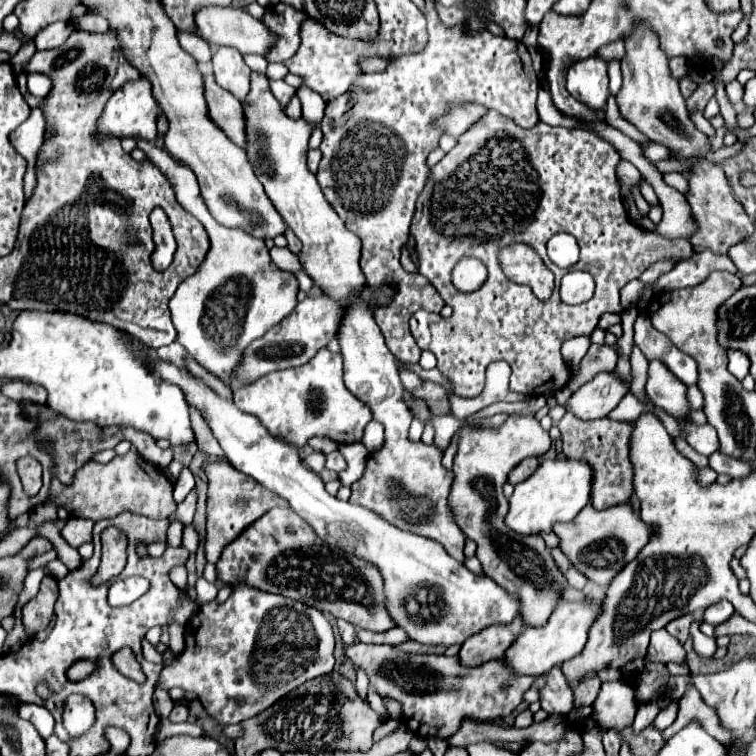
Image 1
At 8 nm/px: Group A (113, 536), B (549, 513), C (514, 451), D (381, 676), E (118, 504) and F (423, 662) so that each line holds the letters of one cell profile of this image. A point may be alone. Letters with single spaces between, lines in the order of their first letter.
A
B
C
D F
E

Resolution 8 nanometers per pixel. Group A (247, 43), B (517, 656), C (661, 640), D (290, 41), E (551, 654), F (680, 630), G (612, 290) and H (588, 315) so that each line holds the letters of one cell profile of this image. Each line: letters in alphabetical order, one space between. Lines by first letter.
A
B E
C
D
F
G H

